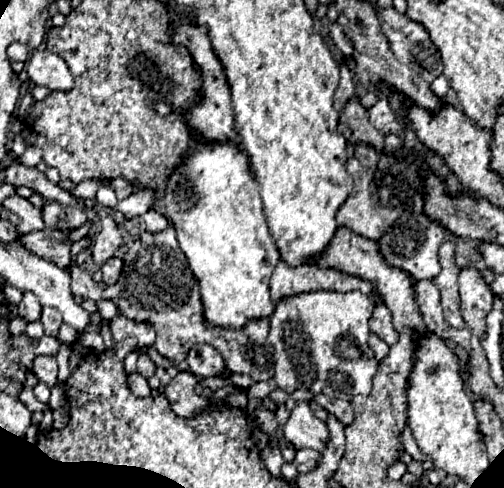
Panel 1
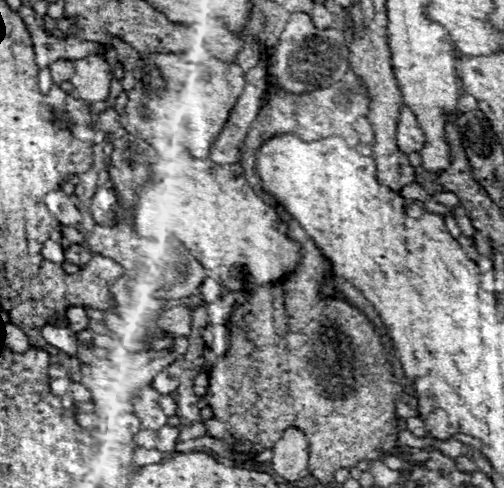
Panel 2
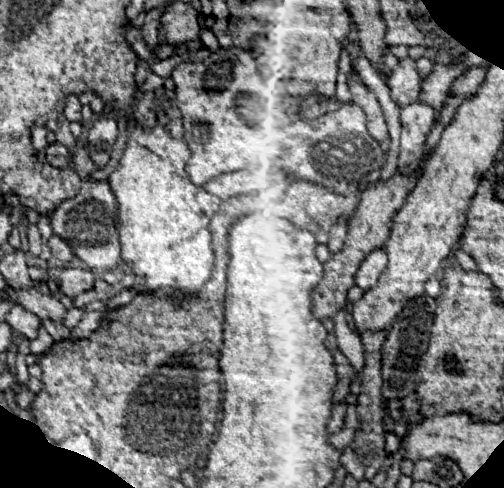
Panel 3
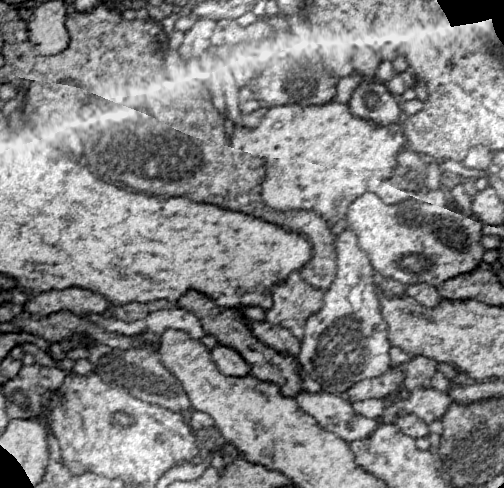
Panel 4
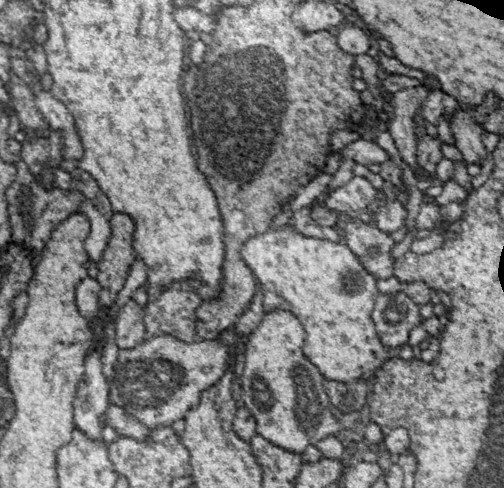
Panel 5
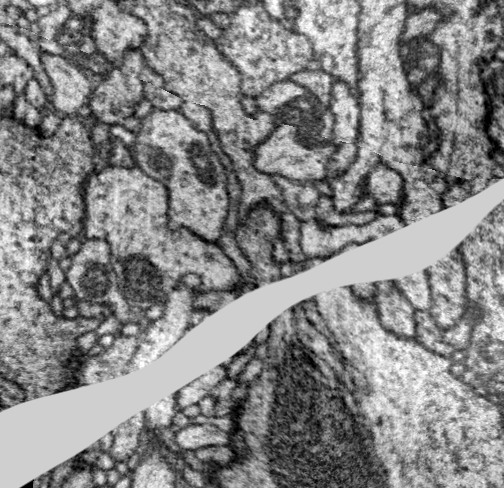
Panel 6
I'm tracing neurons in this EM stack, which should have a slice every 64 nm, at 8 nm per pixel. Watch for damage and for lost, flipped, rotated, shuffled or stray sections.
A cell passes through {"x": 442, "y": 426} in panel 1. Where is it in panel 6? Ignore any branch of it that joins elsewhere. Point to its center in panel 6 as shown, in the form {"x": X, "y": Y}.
{"x": 186, "y": 57}

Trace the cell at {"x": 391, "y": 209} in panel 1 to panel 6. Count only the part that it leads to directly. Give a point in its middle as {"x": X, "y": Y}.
{"x": 302, "y": 199}

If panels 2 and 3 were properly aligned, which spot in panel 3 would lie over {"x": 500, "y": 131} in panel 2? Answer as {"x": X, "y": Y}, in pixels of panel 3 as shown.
{"x": 437, "y": 329}

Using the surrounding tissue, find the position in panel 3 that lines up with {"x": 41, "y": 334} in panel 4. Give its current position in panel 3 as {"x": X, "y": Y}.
{"x": 379, "y": 456}

